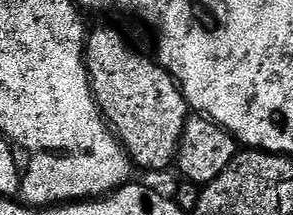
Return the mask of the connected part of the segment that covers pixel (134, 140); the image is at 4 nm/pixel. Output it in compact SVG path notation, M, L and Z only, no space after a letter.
M99 27L88 34L83 48L83 59L87 62L87 76L91 78L91 91L103 118L113 128L118 140L123 144L123 150L131 156L131 162L136 168L144 167L147 171L163 171L176 162L179 154L179 142L187 124L189 108L187 98L178 83L164 67L159 66L154 58L146 59L138 55L121 36L107 27Z

